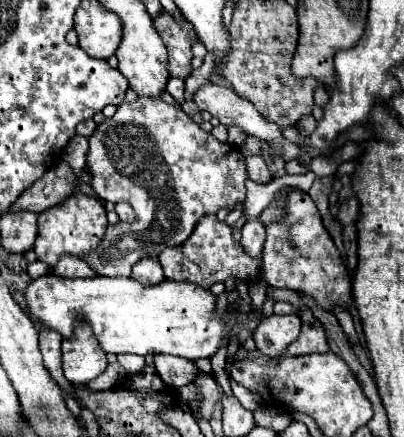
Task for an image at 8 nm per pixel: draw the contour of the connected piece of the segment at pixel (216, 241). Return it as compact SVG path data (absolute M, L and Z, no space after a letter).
M204 216L184 244L176 248L166 248L158 258L164 268L164 276L168 280L178 280L178 282L186 280L202 288L210 288L216 282L224 282L228 276L242 278L246 282L248 280L254 282L256 276L260 278L260 262L256 262L254 258L248 258L248 254L244 254L238 242L234 244L232 228L220 222L216 216Z

